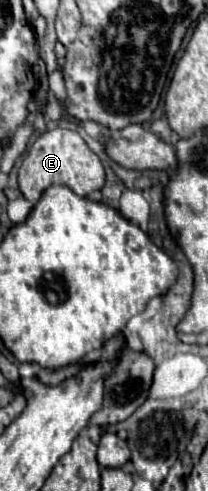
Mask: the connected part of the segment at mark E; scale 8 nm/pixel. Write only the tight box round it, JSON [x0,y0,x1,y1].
[17,127,105,203]

